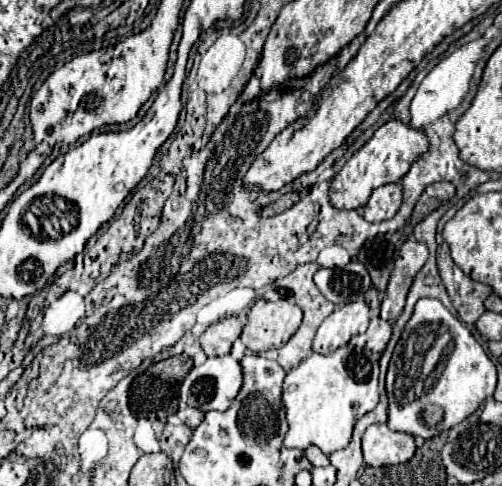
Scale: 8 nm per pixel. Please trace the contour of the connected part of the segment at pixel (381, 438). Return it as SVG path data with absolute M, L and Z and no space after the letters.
M387 423L371 425L363 435L365 463L371 467L399 465L413 457L415 437L409 433L391 431Z

